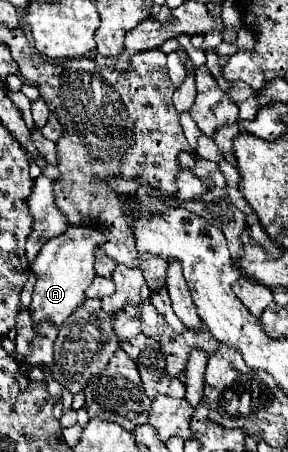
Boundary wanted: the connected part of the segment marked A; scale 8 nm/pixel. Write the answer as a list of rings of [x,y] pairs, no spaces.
[[[69,227],[63,235],[53,237],[45,243],[37,259],[31,263],[31,271],[37,277],[33,301],[31,301],[31,317],[35,321],[51,319],[55,325],[61,325],[85,299],[85,289],[91,285],[95,271],[93,259],[95,249],[105,243],[105,233],[101,227]]]

